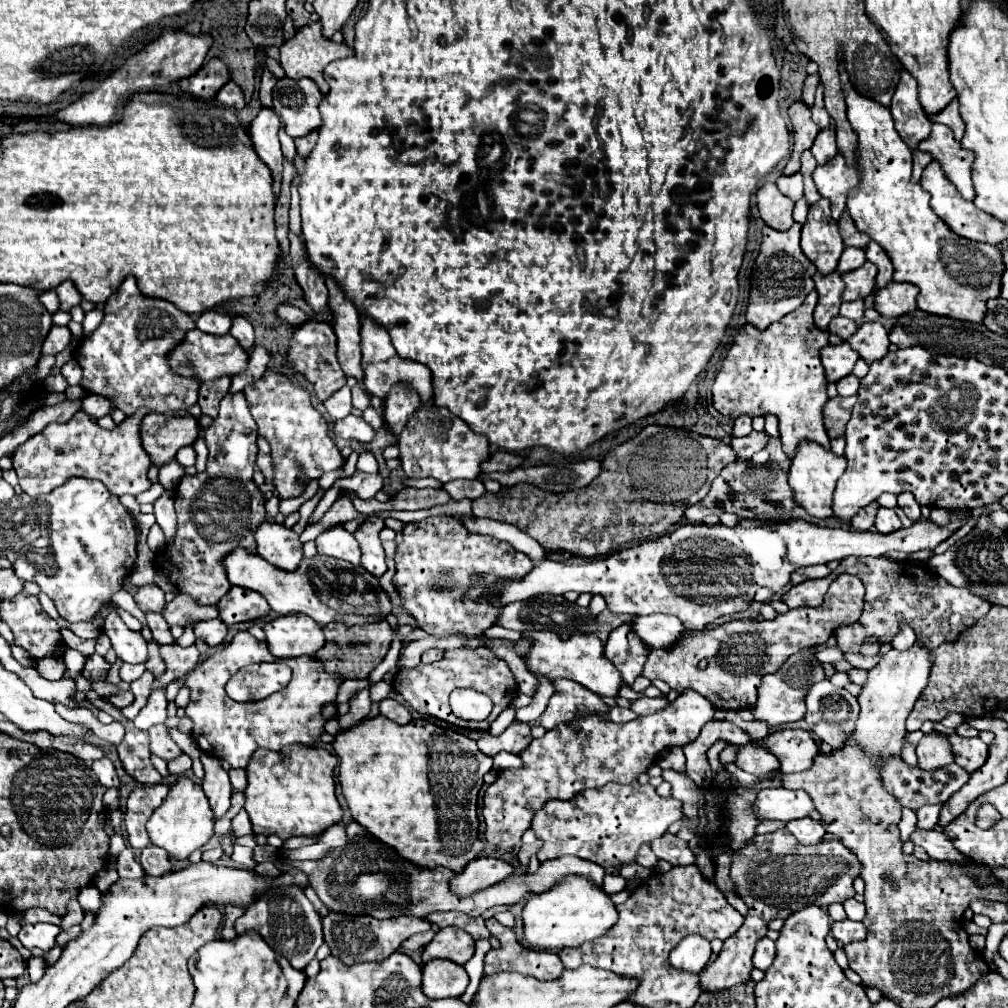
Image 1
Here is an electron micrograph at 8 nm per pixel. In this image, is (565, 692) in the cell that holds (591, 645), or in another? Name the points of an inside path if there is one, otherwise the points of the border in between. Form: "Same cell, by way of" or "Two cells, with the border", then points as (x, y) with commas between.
Two cells, with the border (552, 681), (558, 678), (569, 678), (574, 680), (574, 682), (579, 682), (583, 687), (599, 694), (601, 697)

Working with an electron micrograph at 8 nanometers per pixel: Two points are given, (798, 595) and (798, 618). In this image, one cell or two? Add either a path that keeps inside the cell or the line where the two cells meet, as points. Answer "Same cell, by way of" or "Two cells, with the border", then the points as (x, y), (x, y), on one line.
Two cells, with the border (790, 609), (804, 606), (821, 606), (832, 582), (840, 574), (848, 573), (858, 576), (866, 587), (864, 611), (857, 622), (839, 625), (833, 634)

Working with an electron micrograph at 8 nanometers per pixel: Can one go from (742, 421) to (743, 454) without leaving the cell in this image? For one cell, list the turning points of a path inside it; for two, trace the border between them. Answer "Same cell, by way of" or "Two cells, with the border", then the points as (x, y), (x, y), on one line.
Two cells, with the border (733, 436), (744, 437), (748, 434), (751, 434), (753, 431)

